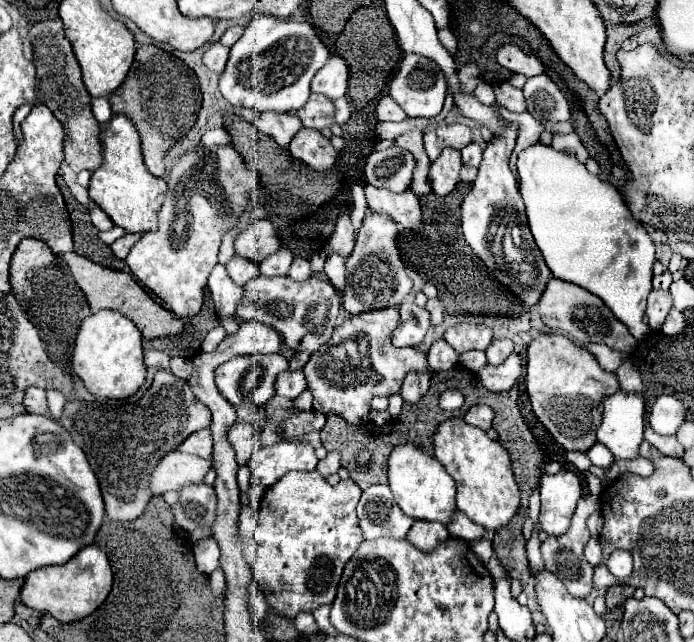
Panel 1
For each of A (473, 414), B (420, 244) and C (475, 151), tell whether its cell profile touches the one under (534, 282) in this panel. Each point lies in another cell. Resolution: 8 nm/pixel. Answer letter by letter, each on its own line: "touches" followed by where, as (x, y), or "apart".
A: apart
B: touches (474, 251)
C: touches (482, 156)

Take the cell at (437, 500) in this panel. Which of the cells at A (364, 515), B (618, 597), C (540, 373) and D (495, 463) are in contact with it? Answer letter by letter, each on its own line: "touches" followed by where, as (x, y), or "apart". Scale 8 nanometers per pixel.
A: touches (399, 505)
B: apart
C: apart
D: touches (449, 475)

